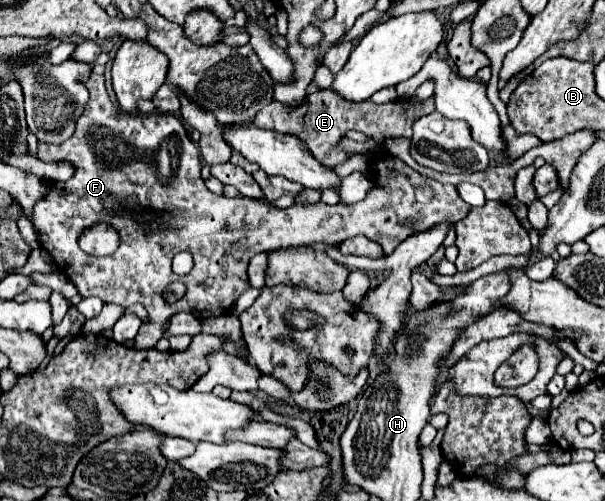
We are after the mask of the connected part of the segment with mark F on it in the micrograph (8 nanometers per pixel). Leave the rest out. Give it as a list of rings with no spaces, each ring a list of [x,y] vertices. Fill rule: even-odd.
[[[98,74],[90,76],[90,84],[86,86],[90,88],[90,100],[86,112],[78,118],[74,136],[60,146],[38,144],[38,158],[42,162],[68,160],[76,166],[76,174],[68,182],[50,184],[48,196],[32,208],[32,222],[38,230],[40,246],[54,258],[56,268],[72,280],[84,298],[98,296],[104,302],[124,300],[114,304],[122,308],[142,304],[148,310],[148,322],[142,324],[134,338],[134,348],[154,348],[164,336],[162,328],[174,312],[184,310],[198,320],[228,314],[240,294],[250,288],[248,264],[258,252],[312,242],[340,244],[362,234],[378,242],[386,254],[392,254],[414,232],[422,232],[444,220],[456,222],[456,246],[460,250],[456,258],[458,272],[476,268],[498,254],[516,256],[532,248],[528,232],[508,204],[488,200],[482,208],[470,210],[470,204],[458,196],[456,186],[426,178],[406,162],[390,156],[378,156],[370,162],[370,176],[376,176],[376,186],[362,202],[352,206],[326,206],[316,202],[278,210],[268,202],[252,198],[216,196],[200,176],[202,158],[198,146],[174,114],[136,116],[118,110],[108,98],[104,76]],[[122,142],[136,154],[124,162],[118,160]],[[162,144],[176,144],[176,162],[172,162],[174,168],[170,168],[170,174],[158,174],[156,156]],[[94,222],[112,222],[118,228],[122,240],[114,256],[92,258],[80,250],[78,236]],[[460,226],[466,228],[460,232]],[[182,250],[194,256],[194,268],[188,276],[176,276],[170,270],[174,254]],[[174,280],[186,286],[186,296],[170,304],[164,300],[164,290]]]

